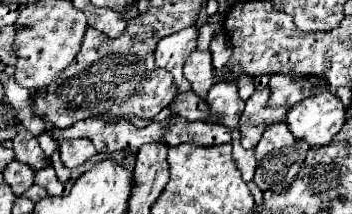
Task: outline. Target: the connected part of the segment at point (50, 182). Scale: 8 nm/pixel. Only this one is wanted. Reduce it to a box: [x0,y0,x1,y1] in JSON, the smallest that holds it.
[35,165,73,195]

